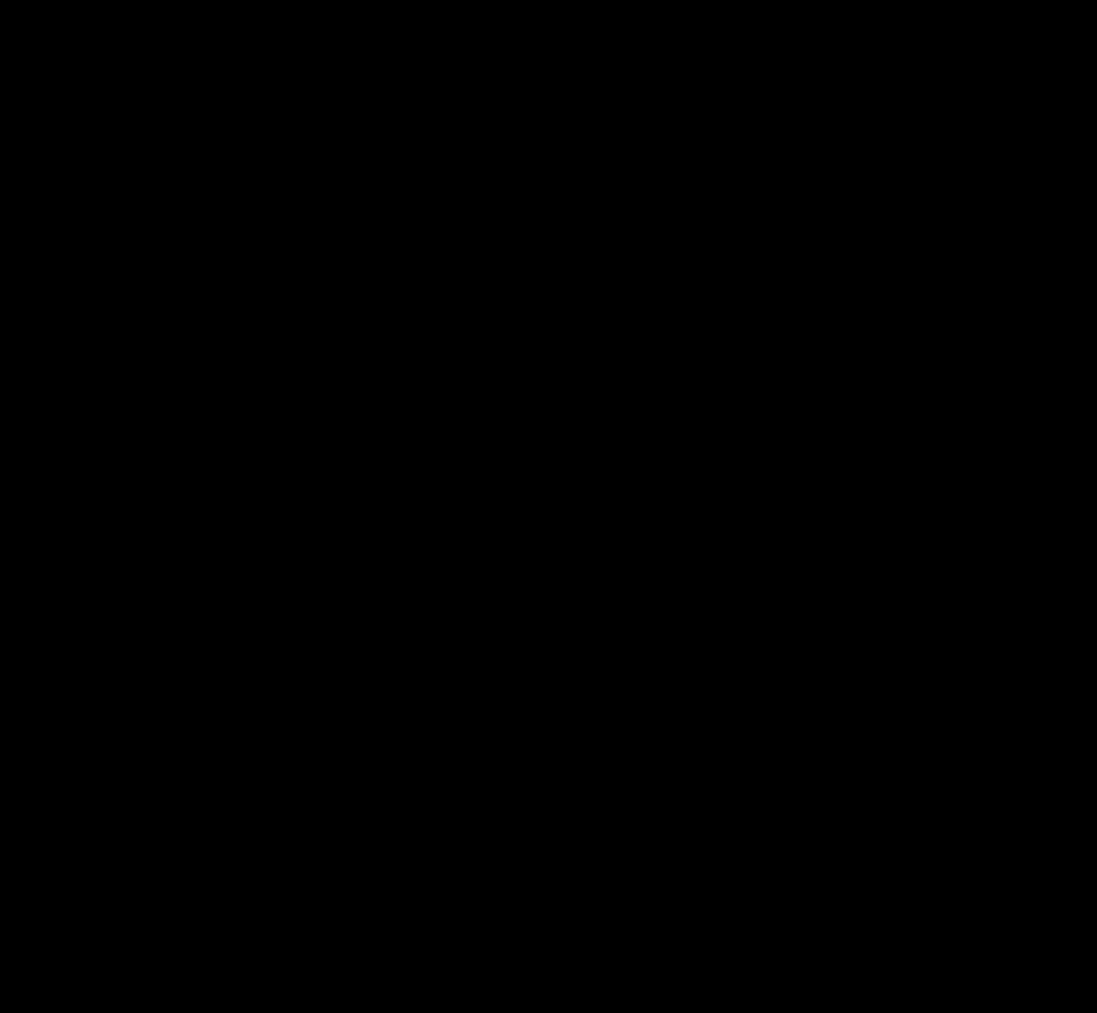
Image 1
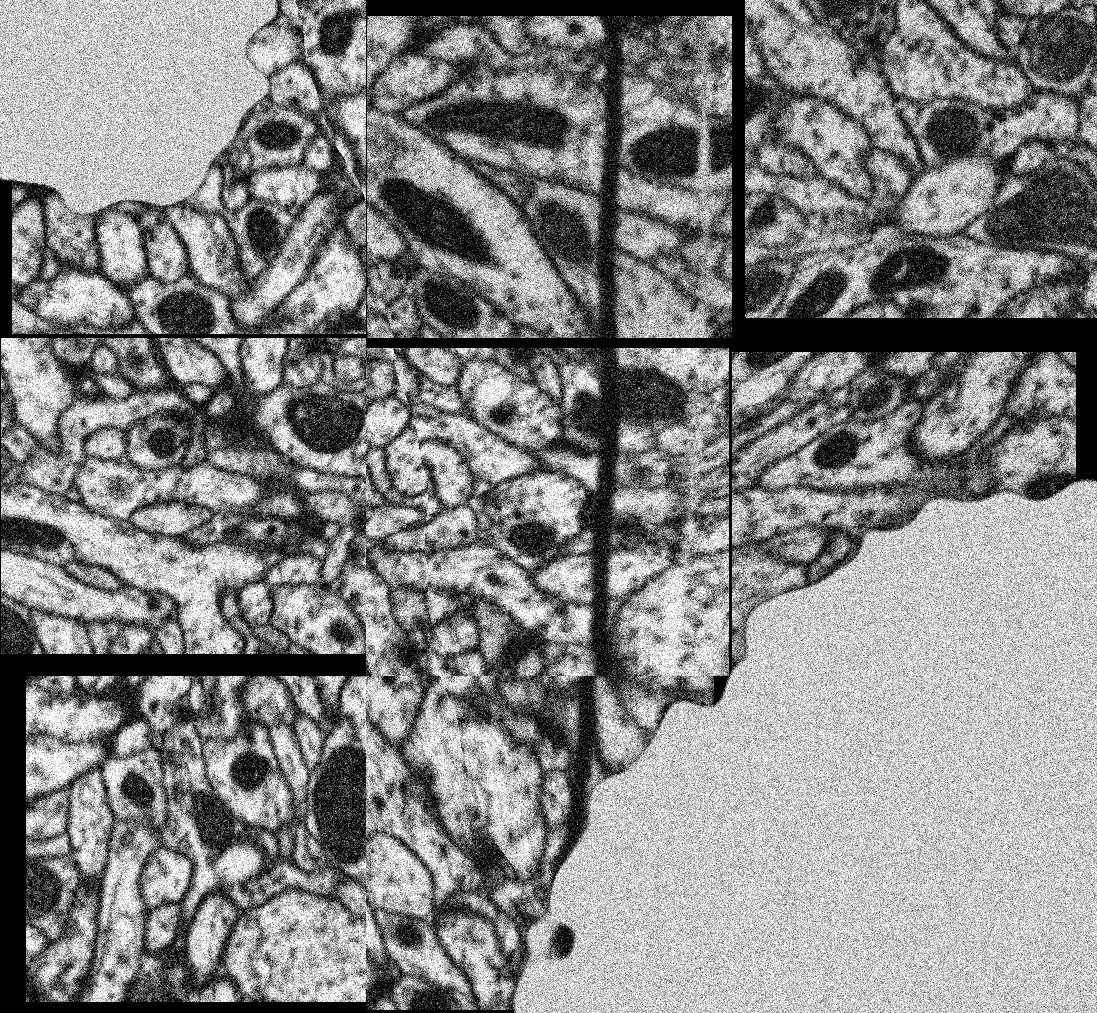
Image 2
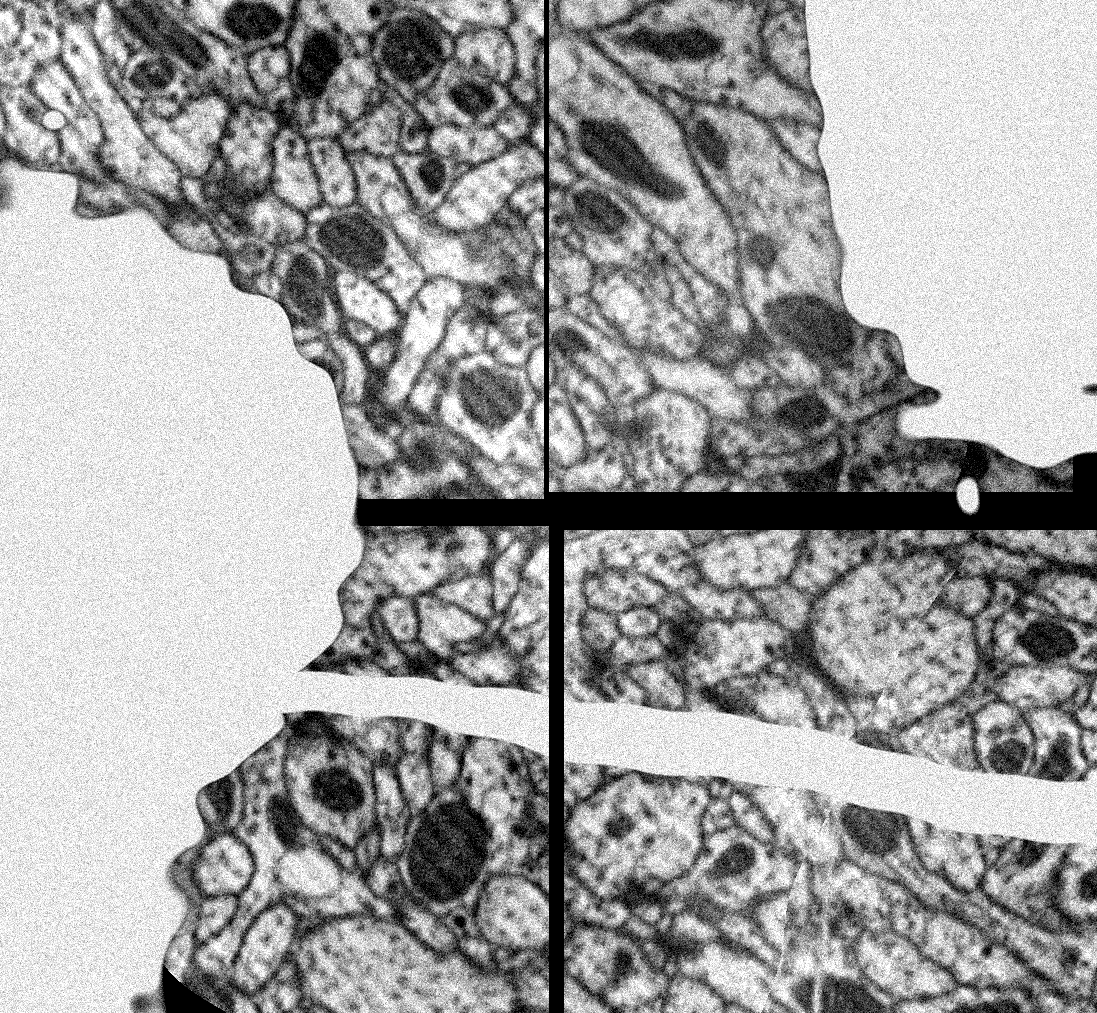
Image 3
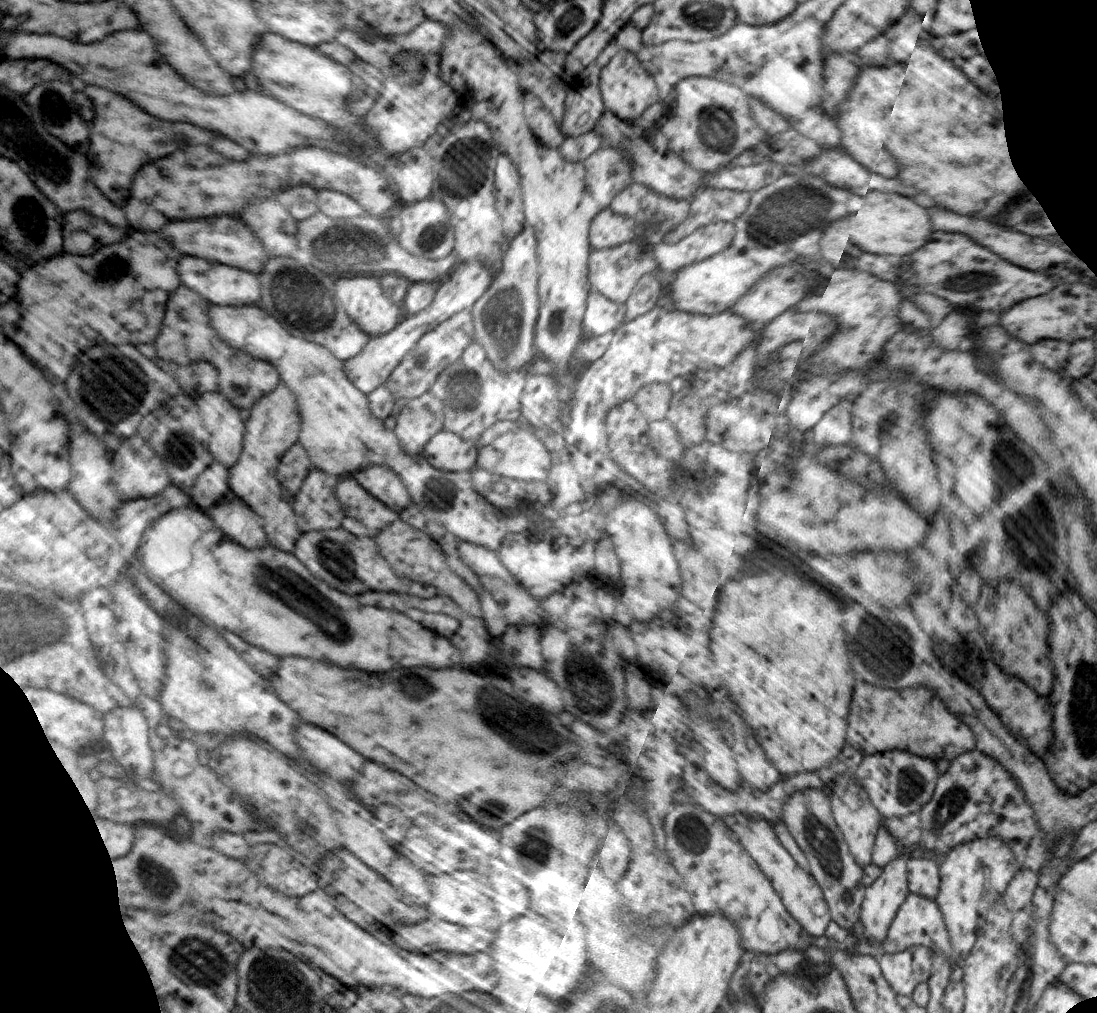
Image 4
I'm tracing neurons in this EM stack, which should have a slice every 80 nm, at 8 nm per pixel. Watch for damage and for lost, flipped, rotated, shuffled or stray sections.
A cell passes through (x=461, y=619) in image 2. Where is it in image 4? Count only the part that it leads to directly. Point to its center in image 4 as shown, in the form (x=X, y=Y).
(x=662, y=435)

